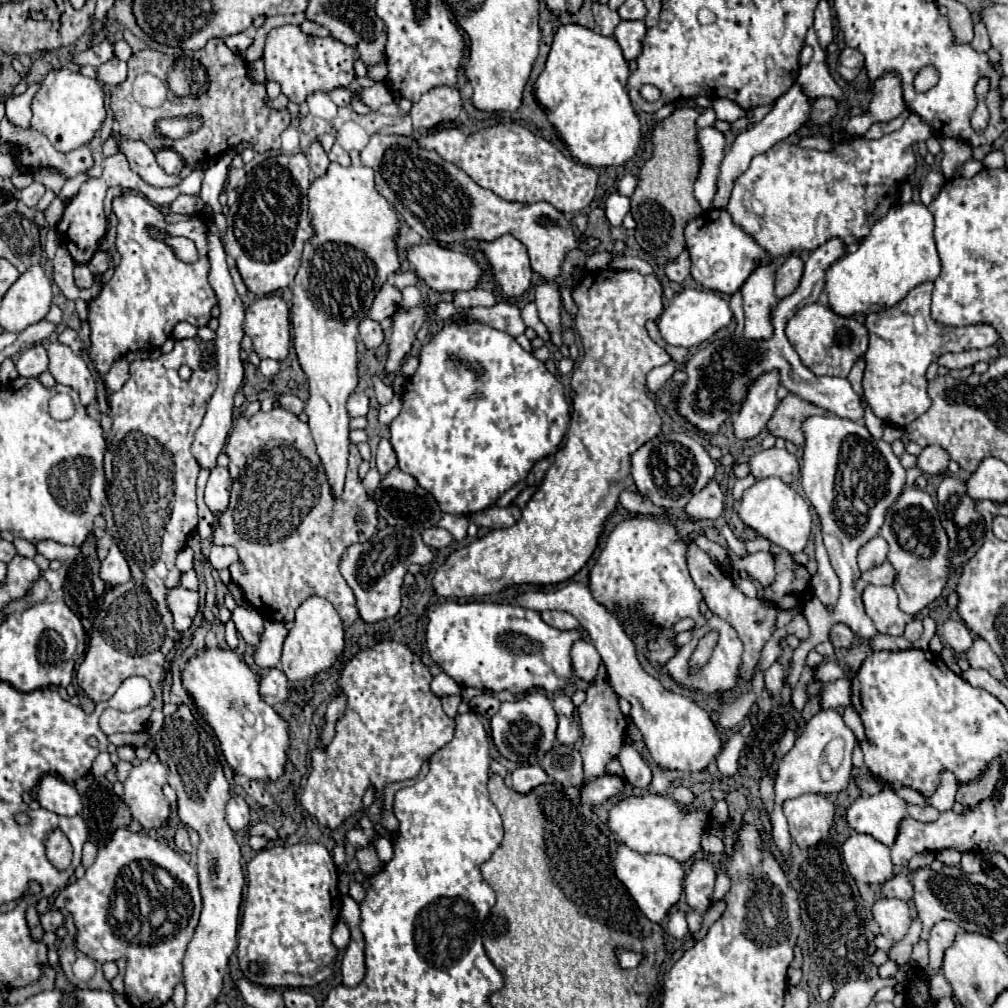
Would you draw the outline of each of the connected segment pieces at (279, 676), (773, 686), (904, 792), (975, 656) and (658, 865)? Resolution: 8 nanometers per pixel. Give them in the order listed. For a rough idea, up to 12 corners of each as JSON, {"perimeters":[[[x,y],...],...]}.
{"perimeters":[[[280,669],[262,675],[260,697],[272,707],[290,693]],[[776,661],[764,675],[770,696],[781,692],[784,669]],[[910,787],[896,789],[904,801],[914,805],[928,805],[918,791]],[[984,639],[966,655],[970,667],[986,669],[998,681],[1006,677],[1000,659]],[[618,843],[614,875],[660,923],[682,895],[684,869],[668,855]]]}

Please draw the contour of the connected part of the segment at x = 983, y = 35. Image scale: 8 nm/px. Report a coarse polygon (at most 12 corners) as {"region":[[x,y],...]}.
{"region":[[978,25],[978,33],[970,43],[976,51],[986,53],[990,39],[986,29]]}

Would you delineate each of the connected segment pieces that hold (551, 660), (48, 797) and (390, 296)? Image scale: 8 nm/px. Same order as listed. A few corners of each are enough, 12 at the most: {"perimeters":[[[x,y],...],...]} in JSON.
{"perimeters":[[[434,603],[426,649],[460,687],[562,691],[582,629]],[[44,775],[36,787],[40,807],[78,815],[82,799],[72,783]],[[386,281],[368,317],[382,321],[396,311],[400,291]]]}

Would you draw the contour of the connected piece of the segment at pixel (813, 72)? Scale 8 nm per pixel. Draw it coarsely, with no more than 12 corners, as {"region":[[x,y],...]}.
{"region":[[816,33],[806,43],[814,47],[812,61],[800,69],[798,83],[812,99],[834,97],[846,103],[844,89],[830,75]]}

